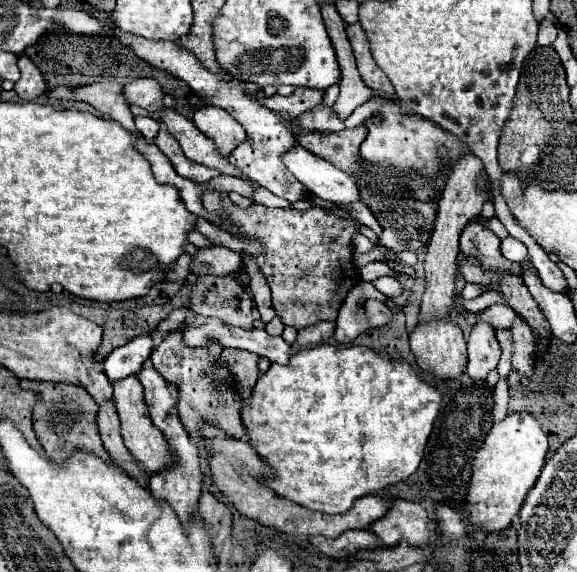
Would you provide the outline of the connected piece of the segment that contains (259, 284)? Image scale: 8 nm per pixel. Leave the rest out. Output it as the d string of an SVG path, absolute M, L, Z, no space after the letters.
M253 258L247 262L247 272L249 272L249 278L251 278L249 288L251 288L251 294L253 294L255 306L261 314L261 322L269 324L275 316L275 310L273 310L273 304L271 304L271 292L269 292L269 286L265 282L265 276L257 270L257 264L255 264Z

